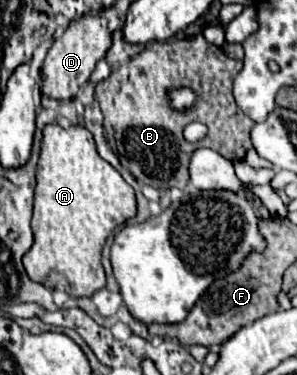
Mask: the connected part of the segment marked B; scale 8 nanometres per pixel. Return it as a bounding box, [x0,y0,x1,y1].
[96,35,254,191]

